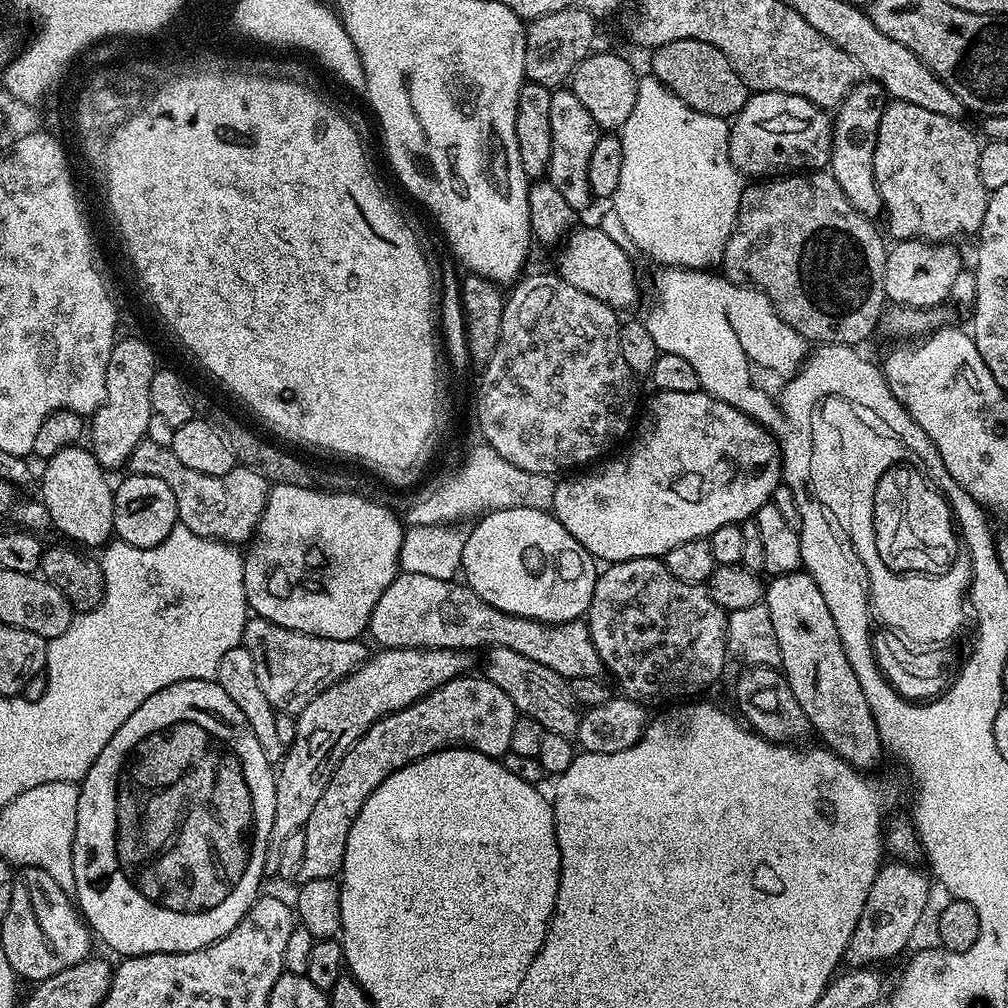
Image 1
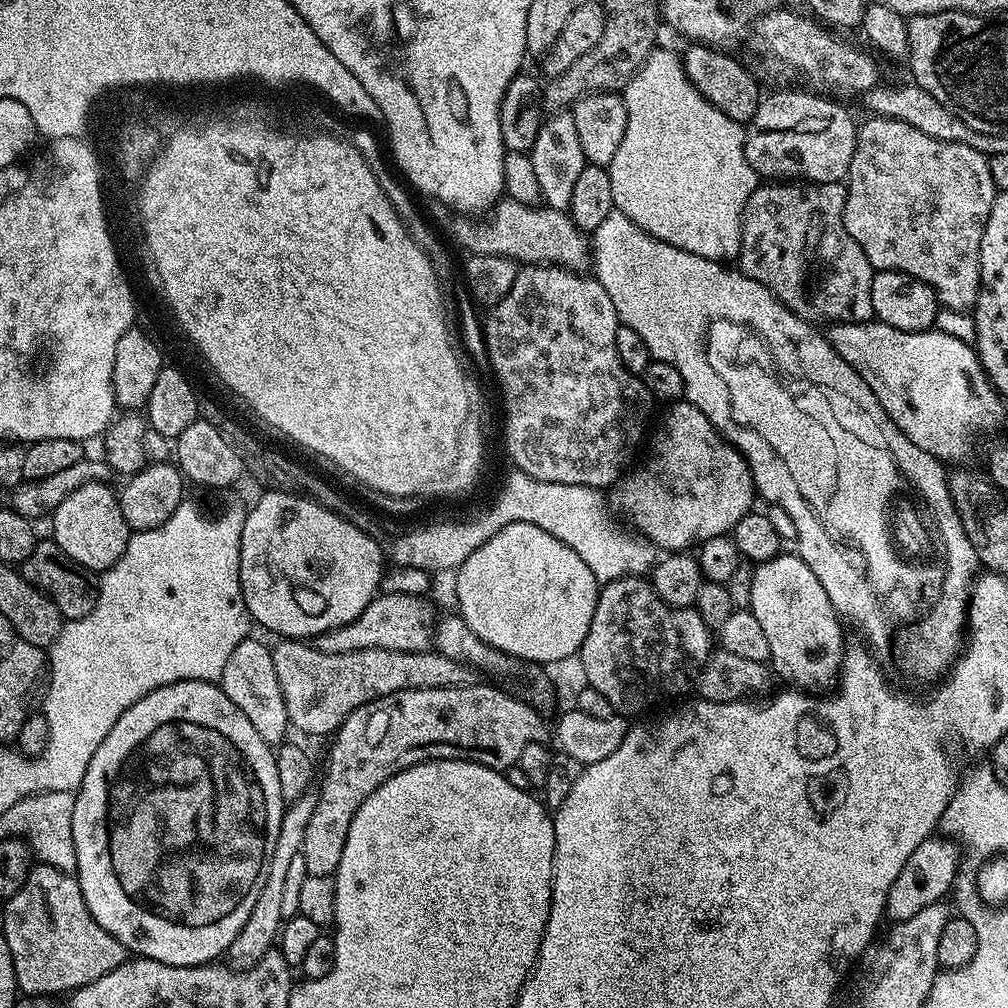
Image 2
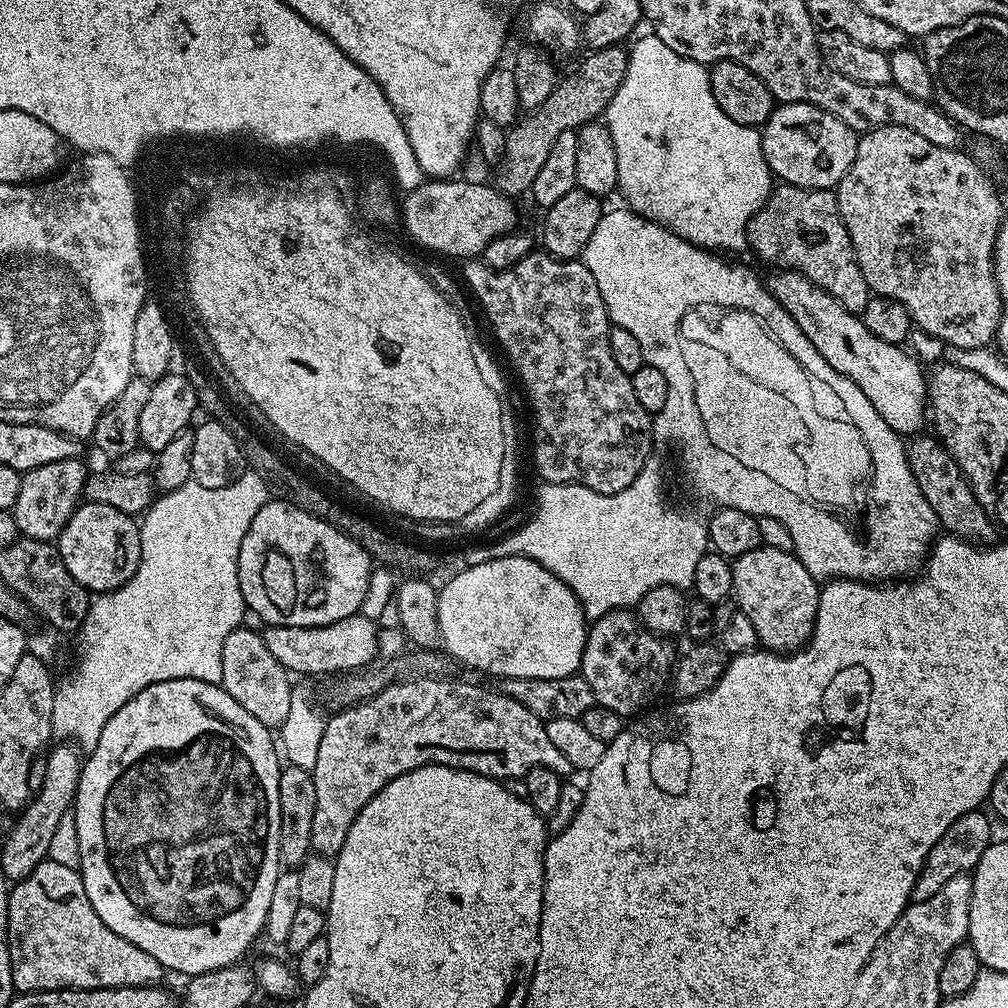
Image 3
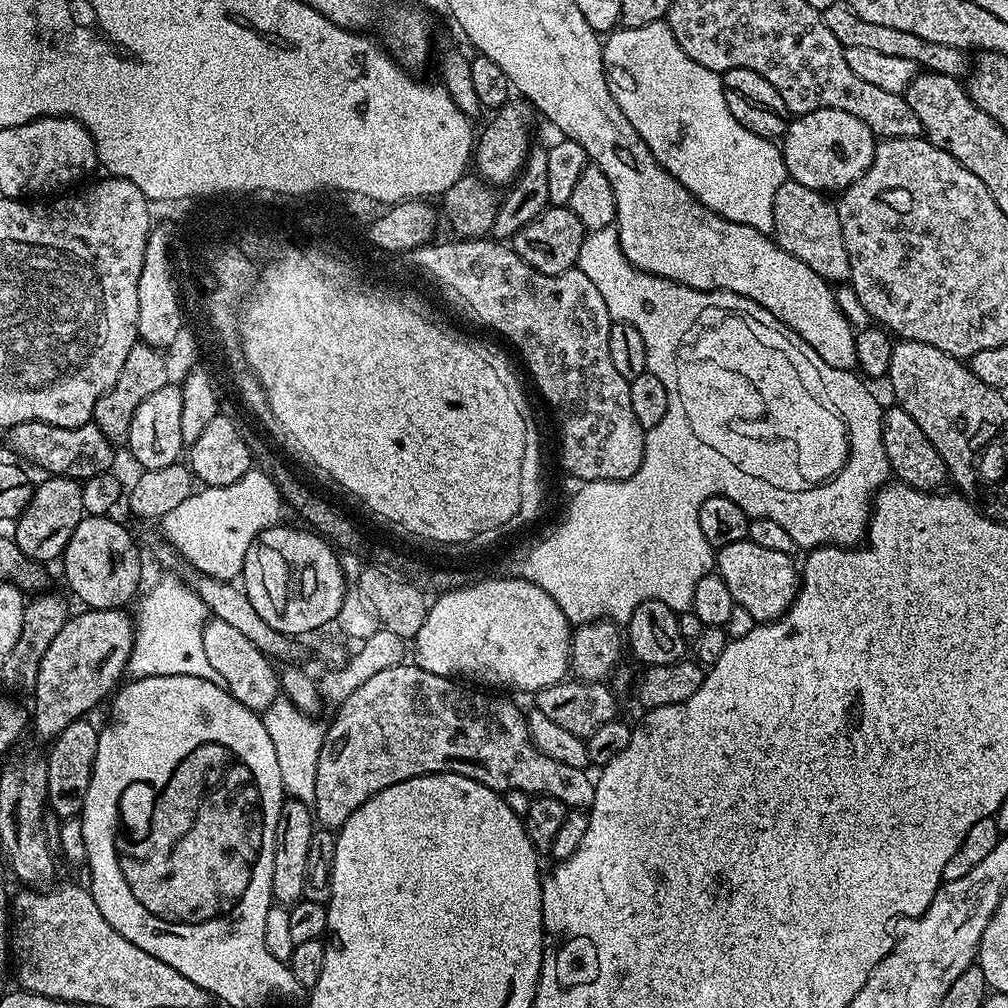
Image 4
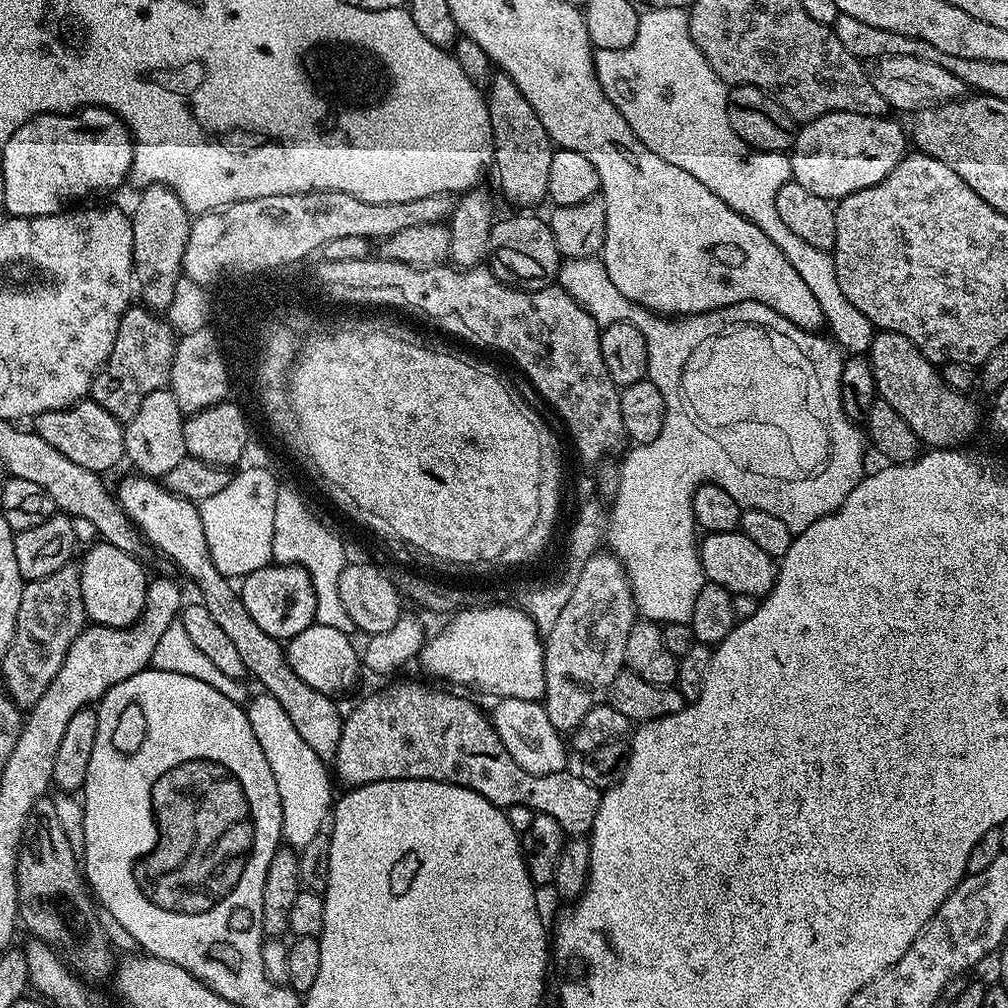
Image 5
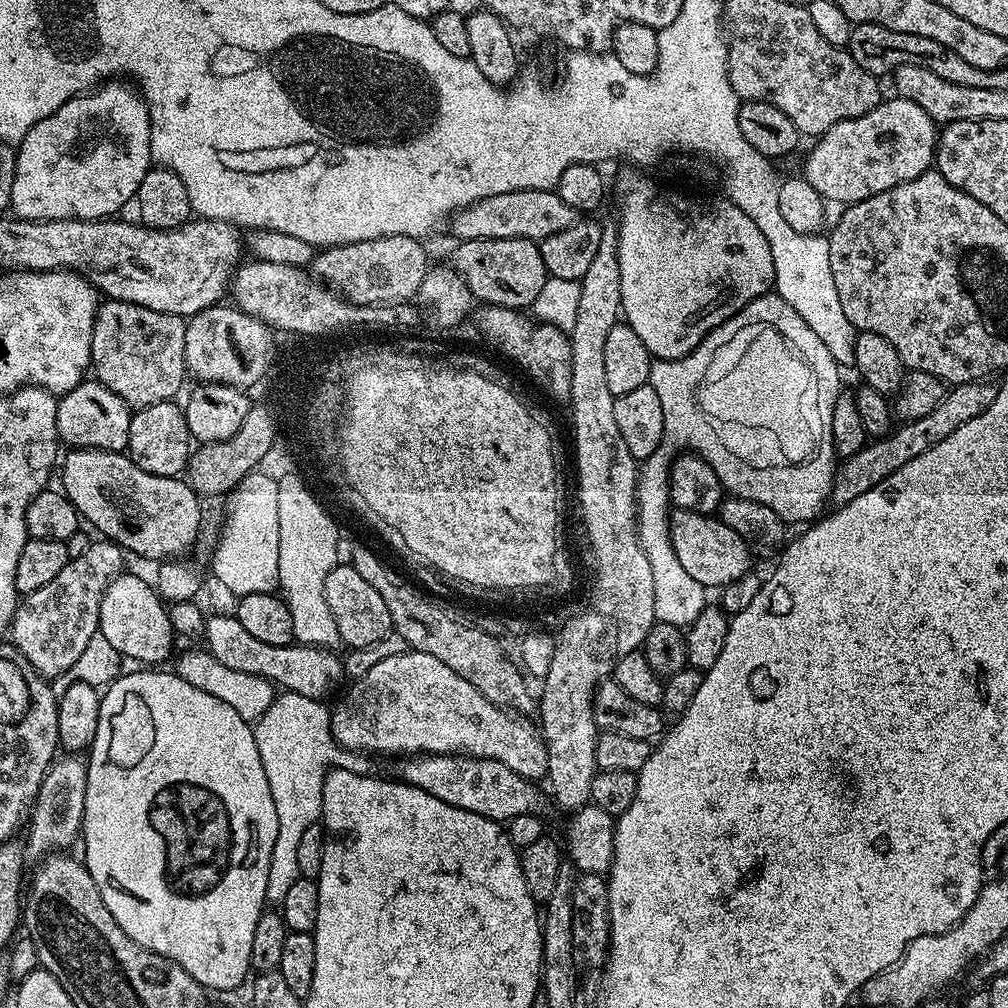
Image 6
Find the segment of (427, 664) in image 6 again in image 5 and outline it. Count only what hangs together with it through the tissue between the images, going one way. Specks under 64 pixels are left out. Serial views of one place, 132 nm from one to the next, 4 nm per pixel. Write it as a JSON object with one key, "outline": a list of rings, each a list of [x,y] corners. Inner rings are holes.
{"outline":[[[500,698],[495,703],[496,709],[490,712],[491,722],[496,728],[498,738],[502,738],[502,746],[510,750],[510,758],[514,758],[514,762],[518,762],[522,770],[530,770],[530,774],[541,776],[558,774],[569,767],[569,745],[554,726],[554,722],[550,722],[543,703],[518,698]]]}

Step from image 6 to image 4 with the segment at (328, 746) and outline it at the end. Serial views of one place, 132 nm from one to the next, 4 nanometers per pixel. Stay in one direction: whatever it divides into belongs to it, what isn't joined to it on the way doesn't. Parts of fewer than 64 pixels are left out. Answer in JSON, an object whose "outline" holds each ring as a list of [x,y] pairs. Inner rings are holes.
{"outline":[[[278,698],[262,714],[266,734],[274,742],[274,754],[278,758],[278,771],[282,773],[282,786],[285,793],[293,800],[301,800],[311,805],[314,798],[314,782],[318,779],[318,754],[322,750],[325,725],[319,724],[309,713],[299,708],[286,698]]]}

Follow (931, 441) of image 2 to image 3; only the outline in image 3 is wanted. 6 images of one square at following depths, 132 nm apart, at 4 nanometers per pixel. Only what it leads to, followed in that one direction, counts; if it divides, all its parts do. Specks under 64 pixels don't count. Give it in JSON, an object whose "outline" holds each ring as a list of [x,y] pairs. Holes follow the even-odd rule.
{"outline":[[[776,270],[771,274],[773,276],[767,277],[766,280],[768,293],[784,307],[786,314],[790,314],[790,318],[794,318],[794,322],[798,322],[802,334],[810,338],[814,350],[818,350],[818,354],[822,354],[822,358],[826,358],[826,362],[830,362],[830,366],[838,370],[838,374],[850,378],[850,382],[854,382],[858,390],[862,390],[862,394],[870,398],[870,406],[874,406],[874,410],[882,414],[882,422],[886,422],[890,430],[894,430],[902,438],[917,435],[923,429],[920,427],[926,424],[928,406],[928,381],[926,372],[920,369],[919,362],[910,353],[903,352],[904,348],[901,345],[883,341],[882,338],[872,334],[857,313],[846,310],[846,306],[842,306],[838,298],[834,298],[826,290],[810,282],[810,278],[806,278],[801,272]]]}

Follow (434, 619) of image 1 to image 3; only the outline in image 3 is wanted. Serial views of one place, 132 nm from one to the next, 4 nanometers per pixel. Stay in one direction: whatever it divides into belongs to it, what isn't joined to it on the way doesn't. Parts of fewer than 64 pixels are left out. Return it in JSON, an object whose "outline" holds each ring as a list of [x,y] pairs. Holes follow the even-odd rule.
{"outline":[[[357,614],[350,618],[338,618],[326,626],[278,626],[267,625],[262,635],[266,650],[278,658],[278,662],[290,674],[300,676],[332,676],[335,672],[352,674],[363,670],[373,663],[380,643],[378,642],[378,624],[370,617]]]}

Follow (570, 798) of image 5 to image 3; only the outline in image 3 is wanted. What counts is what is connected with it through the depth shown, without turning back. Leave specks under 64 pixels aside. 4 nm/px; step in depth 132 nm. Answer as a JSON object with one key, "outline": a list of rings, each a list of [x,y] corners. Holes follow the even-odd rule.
{"outline":[[[422,676],[419,678],[411,678],[412,680],[397,679],[395,682],[389,683],[388,687],[382,691],[363,700],[360,704],[353,704],[352,707],[337,711],[337,716],[329,715],[324,725],[324,733],[322,734],[322,743],[318,746],[318,762],[314,762],[311,774],[314,778],[314,827],[310,830],[310,842],[312,843],[312,852],[317,856],[337,857],[342,850],[342,846],[346,846],[346,834],[350,834],[350,826],[354,822],[354,818],[358,818],[358,814],[368,803],[383,790],[390,782],[394,782],[394,778],[398,778],[402,774],[406,774],[410,770],[418,770],[427,764],[441,764],[447,768],[461,768],[467,772],[473,772],[479,776],[488,776],[491,780],[499,780],[501,782],[514,778],[515,776],[523,778],[530,770],[535,768],[549,768],[554,770],[561,778],[567,777],[567,774],[573,771],[570,762],[566,762],[566,758],[553,746],[549,736],[544,729],[545,721],[539,720],[534,714],[530,714],[530,710],[526,710],[526,706],[522,706],[522,702],[514,702],[514,698],[504,695],[499,690],[491,692],[488,688],[479,688],[476,684],[463,684],[457,678],[437,678],[434,676]]]}

